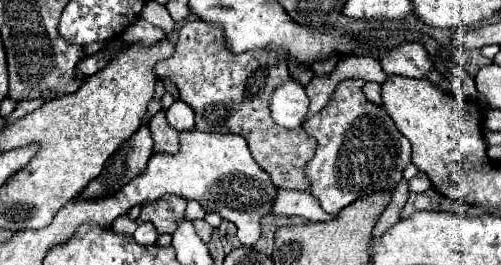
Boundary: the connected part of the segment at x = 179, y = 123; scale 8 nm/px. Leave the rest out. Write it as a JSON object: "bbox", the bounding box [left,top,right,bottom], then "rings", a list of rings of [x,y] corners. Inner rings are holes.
{"bbox":[165,100,195,132],"rings":[[[175,100],[165,114],[167,114],[167,122],[169,122],[177,132],[195,128],[195,112],[193,112],[193,108],[189,108],[183,100]]]}

